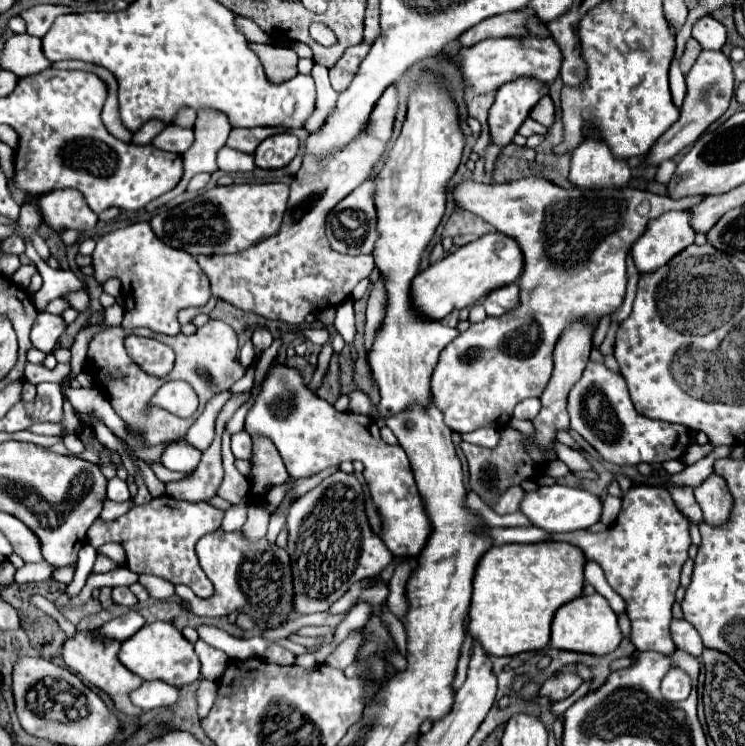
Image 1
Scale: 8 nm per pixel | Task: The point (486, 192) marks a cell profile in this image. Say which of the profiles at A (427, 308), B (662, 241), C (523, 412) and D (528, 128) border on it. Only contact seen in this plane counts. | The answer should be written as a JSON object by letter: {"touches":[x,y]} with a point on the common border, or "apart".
{"A":{"touches":[517,243]},"B":{"touches":[655,218]},"C":{"touches":[523,400]},"D":"apart"}

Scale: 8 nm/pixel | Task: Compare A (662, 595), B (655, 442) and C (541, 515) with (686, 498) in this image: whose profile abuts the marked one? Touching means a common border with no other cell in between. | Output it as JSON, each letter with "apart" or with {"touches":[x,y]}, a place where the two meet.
{"A":{"touches":[675,504]},"B":"apart","C":"apart"}

